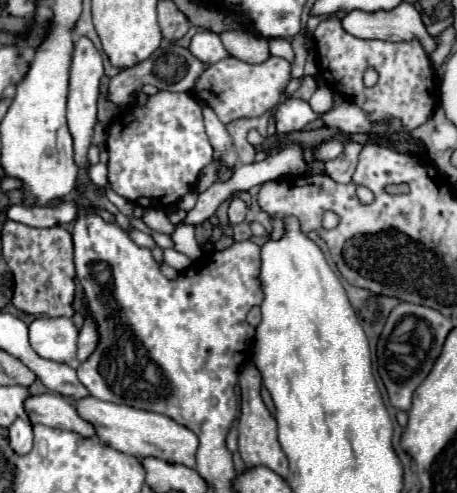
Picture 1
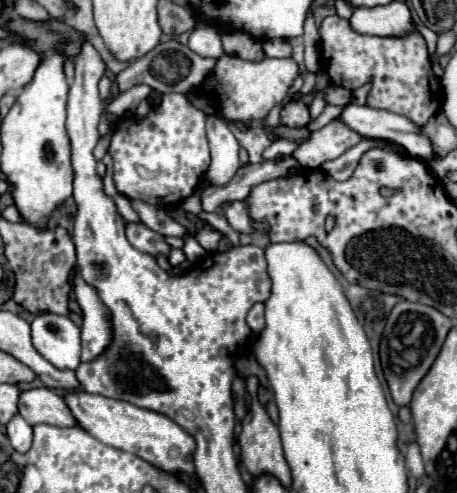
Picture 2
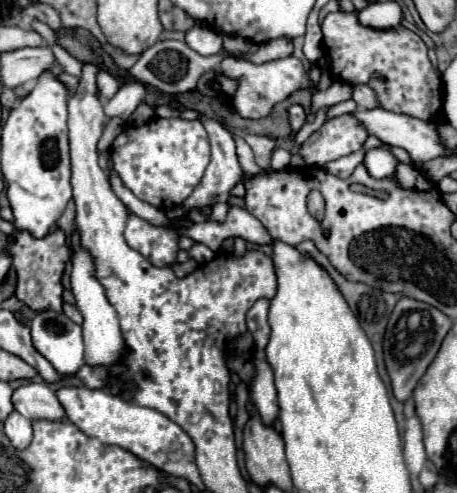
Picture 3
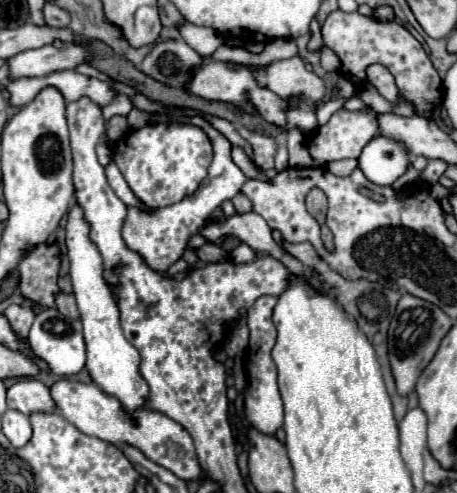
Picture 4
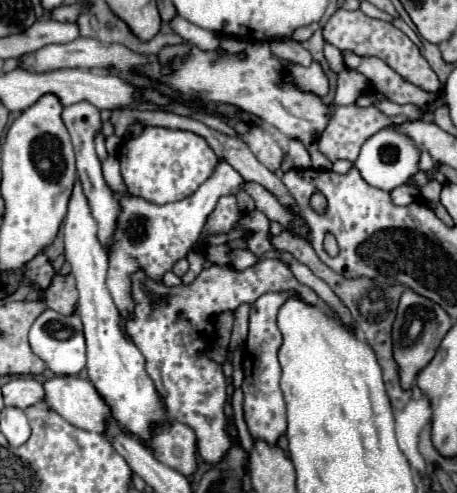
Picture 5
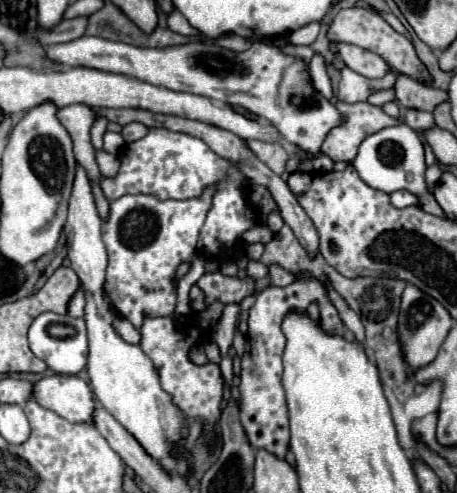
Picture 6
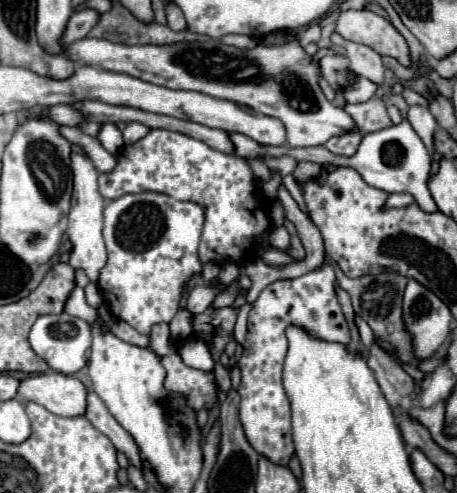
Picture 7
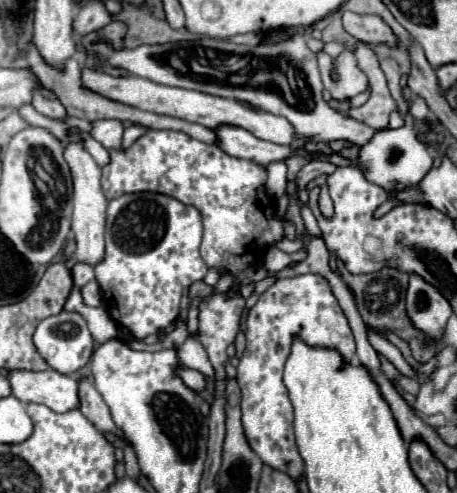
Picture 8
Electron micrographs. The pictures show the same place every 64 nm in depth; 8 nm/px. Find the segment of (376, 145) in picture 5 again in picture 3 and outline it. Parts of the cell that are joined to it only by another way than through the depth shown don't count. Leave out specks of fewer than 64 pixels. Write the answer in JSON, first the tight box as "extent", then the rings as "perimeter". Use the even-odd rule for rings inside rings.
{"extent":[362,148,400,180],"perimeter":[[[368,148],[364,154],[364,162],[362,162],[368,170],[368,174],[376,180],[384,180],[396,174],[396,166],[400,164],[400,160],[392,154],[392,150],[388,148]]]}

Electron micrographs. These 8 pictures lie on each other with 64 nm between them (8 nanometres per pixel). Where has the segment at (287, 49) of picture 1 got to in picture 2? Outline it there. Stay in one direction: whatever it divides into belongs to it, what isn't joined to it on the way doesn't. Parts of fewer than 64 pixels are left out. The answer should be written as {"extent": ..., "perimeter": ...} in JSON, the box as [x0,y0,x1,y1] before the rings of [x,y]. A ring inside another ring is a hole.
{"extent":[262,40,292,58],"perimeter":[[[266,40],[262,44],[266,58],[288,58],[292,54],[292,46],[288,40]]]}

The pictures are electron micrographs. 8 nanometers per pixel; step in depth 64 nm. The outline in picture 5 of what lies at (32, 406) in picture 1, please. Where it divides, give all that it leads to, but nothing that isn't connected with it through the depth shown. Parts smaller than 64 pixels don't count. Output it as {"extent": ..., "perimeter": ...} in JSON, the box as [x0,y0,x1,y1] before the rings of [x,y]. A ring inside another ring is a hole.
{"extent":[2,378,44,410],"perimeter":[[[14,378],[2,386],[2,398],[6,406],[24,410],[44,400],[44,388],[34,378]]]}

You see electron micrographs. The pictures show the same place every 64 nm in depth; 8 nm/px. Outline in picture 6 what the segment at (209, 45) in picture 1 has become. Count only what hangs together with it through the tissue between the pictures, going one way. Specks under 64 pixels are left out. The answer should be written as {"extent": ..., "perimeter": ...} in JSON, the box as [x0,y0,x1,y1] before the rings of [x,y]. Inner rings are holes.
{"extent":[168,10,196,36],"perimeter":[[[172,10],[172,12],[168,14],[168,28],[170,28],[172,32],[184,34],[184,36],[188,36],[188,34],[196,34],[196,30],[188,24],[188,20],[186,20],[178,10]]]}

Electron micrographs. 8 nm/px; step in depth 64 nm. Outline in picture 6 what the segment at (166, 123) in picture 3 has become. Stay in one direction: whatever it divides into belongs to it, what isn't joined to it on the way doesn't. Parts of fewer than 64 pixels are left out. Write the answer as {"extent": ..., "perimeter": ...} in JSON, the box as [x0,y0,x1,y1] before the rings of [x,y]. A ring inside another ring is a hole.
{"extent":[100,128,258,256],"perimeter":[[[152,128],[144,138],[122,146],[118,152],[120,170],[112,178],[102,178],[100,188],[108,200],[124,194],[156,194],[158,198],[196,198],[206,186],[214,186],[212,207],[200,232],[198,250],[202,256],[236,256],[240,236],[258,224],[258,214],[248,202],[248,182],[240,168],[216,152],[212,152],[200,138],[172,132],[166,128]]]}

